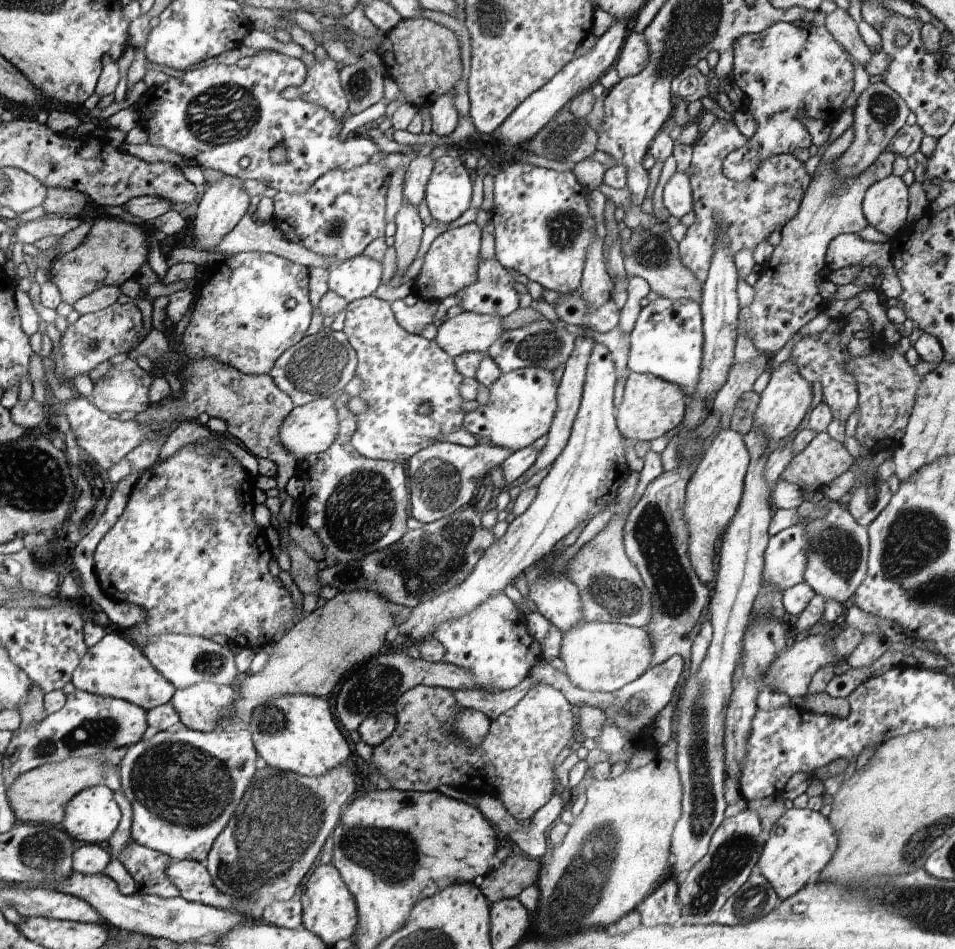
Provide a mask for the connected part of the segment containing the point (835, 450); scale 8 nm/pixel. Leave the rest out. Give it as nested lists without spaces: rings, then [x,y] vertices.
[[[822,431],[800,454],[793,456],[780,478],[784,477],[786,482],[799,487],[799,483],[804,483],[824,492],[825,486],[848,471],[852,463],[853,456],[845,445],[832,438],[827,431]]]

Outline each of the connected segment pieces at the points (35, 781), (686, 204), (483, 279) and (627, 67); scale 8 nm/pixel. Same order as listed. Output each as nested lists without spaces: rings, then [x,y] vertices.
[[[128,747],[119,748],[117,753],[112,756],[72,757],[59,763],[43,764],[31,771],[24,772],[22,776],[16,778],[13,784],[8,786],[8,788],[11,788],[11,805],[18,822],[41,824],[50,822],[53,825],[60,826],[64,820],[67,804],[84,789],[104,784],[107,770],[104,763],[110,760],[114,764],[119,764],[118,757],[123,757],[127,750]]]
[[[675,172],[663,190],[664,206],[672,216],[679,219],[693,212],[694,197],[689,176],[682,172]]]
[[[480,256],[479,279],[455,296],[461,299],[460,305],[464,311],[508,316],[518,308],[520,302],[520,293],[512,284],[508,284],[512,281],[510,274],[498,259]]]
[[[632,32],[624,41],[615,61],[615,69],[618,71],[619,77],[622,79],[642,72],[648,64],[648,56],[650,56],[650,50],[648,50],[644,32]]]

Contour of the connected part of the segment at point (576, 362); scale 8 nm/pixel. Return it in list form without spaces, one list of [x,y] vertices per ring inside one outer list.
[[[582,324],[580,328],[582,328],[580,334],[575,334],[574,350],[572,350],[570,358],[568,358],[564,366],[564,373],[560,381],[559,411],[556,412],[555,423],[552,424],[552,430],[547,432],[548,441],[546,446],[544,446],[541,452],[538,453],[536,462],[532,464],[532,468],[530,468],[530,470],[528,470],[526,474],[523,474],[518,480],[509,484],[509,486],[523,485],[530,480],[534,474],[538,474],[540,470],[546,470],[546,468],[548,468],[548,466],[550,466],[550,464],[552,464],[558,456],[562,454],[562,451],[568,442],[576,413],[580,408],[587,366],[588,362],[590,362],[590,354],[592,354],[592,348],[594,348],[597,343],[592,337],[587,335],[587,330],[592,331],[590,326]]]

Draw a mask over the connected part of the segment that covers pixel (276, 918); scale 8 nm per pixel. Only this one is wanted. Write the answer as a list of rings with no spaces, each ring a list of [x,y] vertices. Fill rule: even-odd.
[[[300,893],[290,900],[276,900],[268,908],[264,908],[261,920],[268,924],[296,930],[303,927],[303,906]]]

